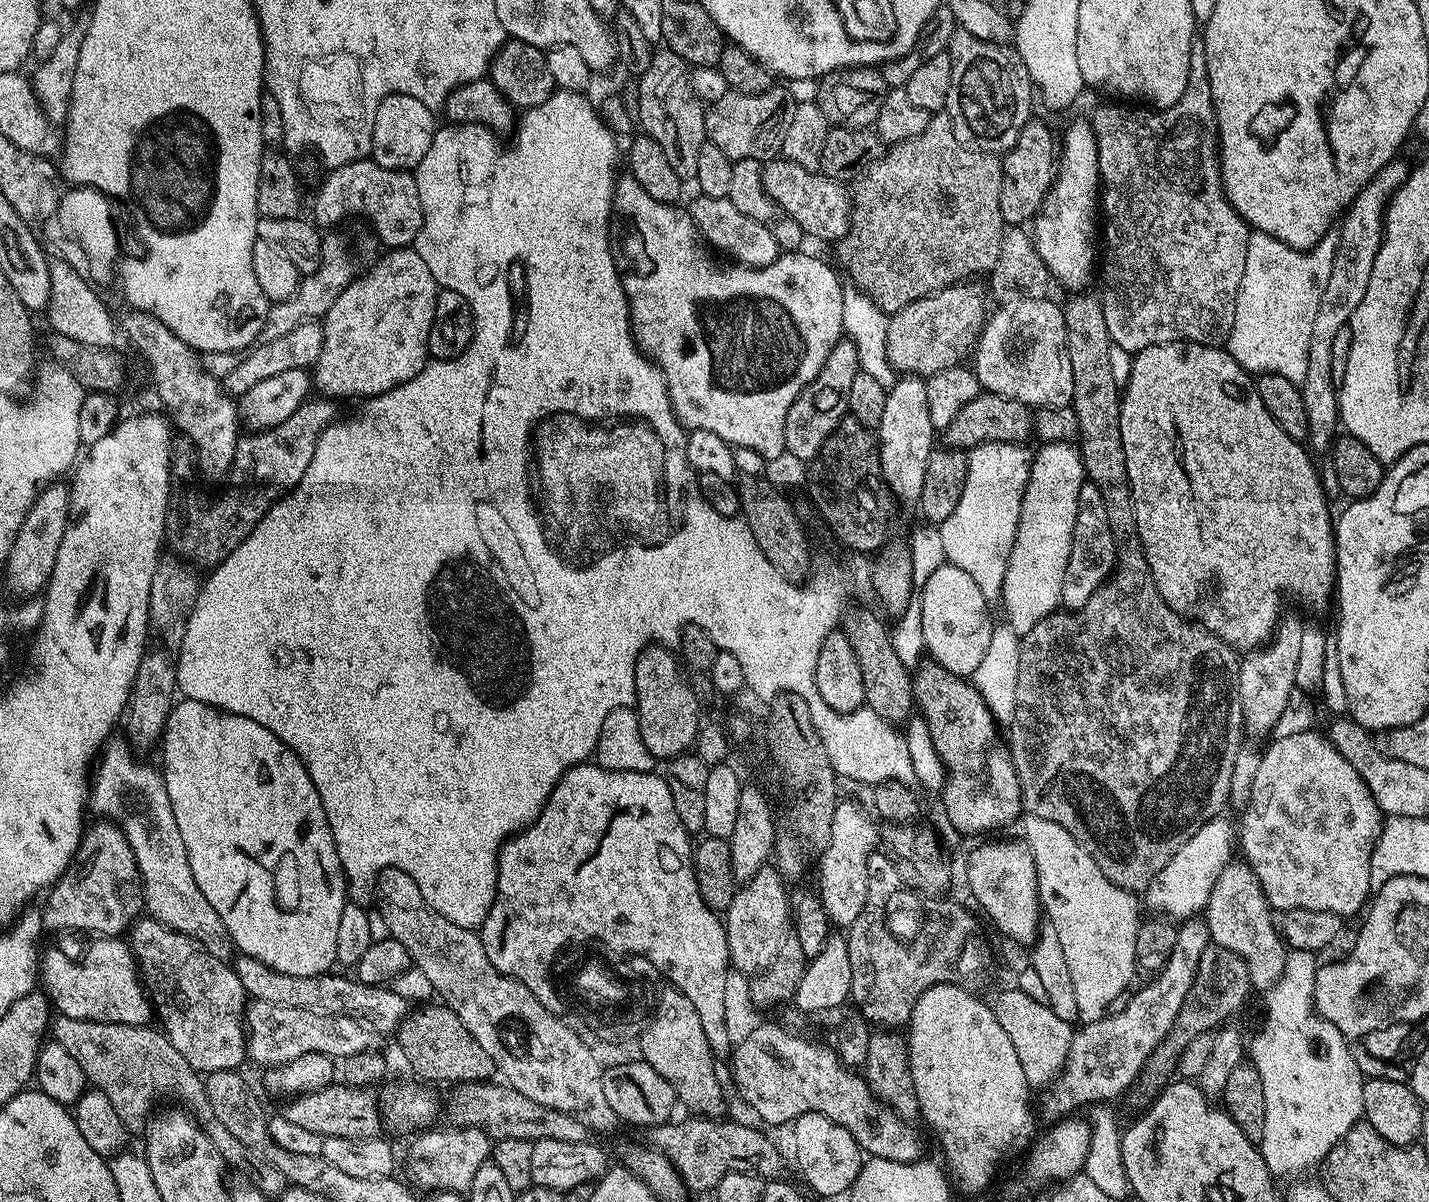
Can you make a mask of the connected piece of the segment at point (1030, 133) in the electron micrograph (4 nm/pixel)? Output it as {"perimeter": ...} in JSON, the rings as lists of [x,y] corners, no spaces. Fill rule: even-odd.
{"perimeter":[[[1033,118],[1026,122],[1026,126],[1022,126],[1022,134],[1018,134],[1018,142],[1014,142],[1014,146],[1009,152],[1003,153],[1000,165],[1004,173],[1002,174],[1002,190],[998,194],[998,202],[1002,206],[1002,218],[1005,225],[1008,226],[1024,226],[1035,221],[1036,213],[1039,212],[1049,188],[1052,187],[1054,179],[1054,163],[1057,159],[1058,146],[1056,142],[1052,142],[1052,132],[1043,124],[1039,118]]]}

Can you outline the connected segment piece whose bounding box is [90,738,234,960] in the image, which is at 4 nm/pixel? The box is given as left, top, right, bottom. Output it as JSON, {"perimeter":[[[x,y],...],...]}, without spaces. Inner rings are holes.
{"perimeter":[[[120,738],[109,739],[108,743],[104,745],[102,751],[98,756],[98,765],[100,764],[100,773],[95,773],[94,776],[94,795],[90,800],[90,808],[97,813],[95,814],[100,818],[107,818],[112,821],[113,824],[117,824],[122,830],[122,834],[126,834],[126,842],[130,842],[130,850],[134,850],[134,858],[138,862],[138,870],[140,871],[140,881],[144,883],[144,907],[147,915],[151,919],[156,920],[160,924],[165,924],[170,930],[175,932],[181,932],[186,934],[190,938],[194,938],[198,942],[202,942],[202,946],[206,946],[206,950],[210,950],[220,960],[228,960],[233,955],[234,945],[231,940],[228,939],[228,931],[226,926],[222,926],[222,918],[218,918],[218,910],[214,910],[214,906],[210,906],[210,902],[206,902],[206,894],[202,894],[202,890],[198,890],[198,882],[194,882],[194,870],[190,870],[190,862],[188,861],[188,855],[186,854],[186,842],[182,842],[182,833],[178,831],[178,822],[174,822],[174,810],[170,806],[170,794],[166,794],[166,786],[164,785],[163,775],[159,771],[156,772],[148,764],[143,764],[141,757],[137,755],[131,744],[127,739]]]}

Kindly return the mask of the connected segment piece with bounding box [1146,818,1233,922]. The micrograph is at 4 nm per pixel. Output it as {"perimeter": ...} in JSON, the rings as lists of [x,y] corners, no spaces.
{"perimeter":[[[1224,818],[1203,824],[1198,834],[1194,834],[1190,842],[1186,842],[1186,846],[1182,846],[1182,850],[1178,850],[1178,854],[1174,854],[1174,858],[1170,858],[1170,862],[1166,862],[1162,870],[1158,870],[1154,882],[1150,882],[1146,897],[1148,896],[1149,906],[1156,911],[1153,913],[1163,914],[1176,922],[1191,920],[1197,914],[1203,913],[1208,907],[1214,882],[1218,882],[1218,874],[1222,874],[1222,870],[1232,859],[1231,826]]]}

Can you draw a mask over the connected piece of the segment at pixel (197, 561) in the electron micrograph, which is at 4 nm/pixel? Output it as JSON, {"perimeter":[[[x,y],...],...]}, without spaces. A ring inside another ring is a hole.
{"perimeter":[[[309,398],[301,408],[294,410],[294,414],[290,414],[290,418],[286,418],[286,422],[278,422],[278,426],[273,428],[249,431],[249,436],[241,435],[236,441],[236,461],[232,463],[230,473],[230,481],[236,488],[222,489],[220,497],[209,504],[200,501],[200,492],[196,489],[198,469],[194,445],[187,438],[177,439],[172,445],[172,494],[168,501],[168,517],[164,523],[167,547],[172,547],[169,549],[175,555],[191,562],[197,569],[211,570],[218,567],[252,533],[254,526],[258,526],[258,522],[272,509],[272,505],[294,491],[298,482],[302,482],[302,474],[306,474],[306,466],[310,466],[310,458],[314,458],[318,438],[322,438],[324,431],[338,419],[338,413],[332,404],[335,403],[328,398]]]}

